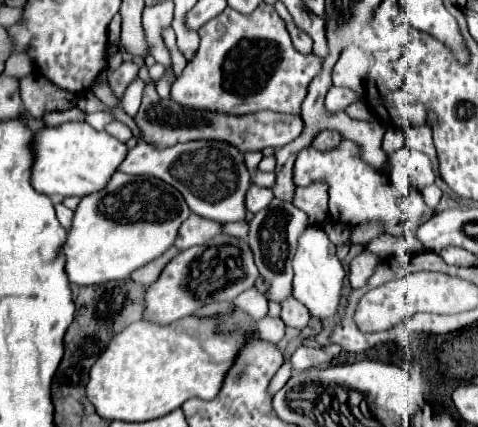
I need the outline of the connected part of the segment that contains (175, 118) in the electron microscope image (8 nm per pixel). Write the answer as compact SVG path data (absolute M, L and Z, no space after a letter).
M153 84L145 86L143 92L143 102L133 118L137 128L143 134L143 142L153 144L153 146L171 146L177 142L187 142L187 140L225 140L231 142L233 146L239 146L239 150L249 152L249 150L263 150L267 146L277 148L285 146L297 138L304 128L301 116L293 114L279 114L279 112L257 112L257 114L247 114L247 116L231 116L223 112L213 112L213 110L193 110L185 108L171 98L163 100Z

